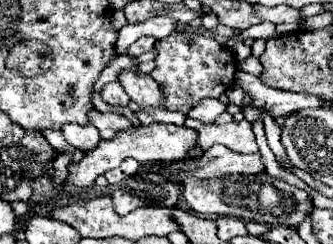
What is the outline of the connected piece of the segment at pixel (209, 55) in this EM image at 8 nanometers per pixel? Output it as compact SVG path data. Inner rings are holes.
M170 34L156 42L158 56L154 58L156 68L152 78L162 86L162 98L166 98L166 110L178 110L188 114L194 104L202 98L218 98L234 82L237 62L232 52L220 46L212 36L200 34L200 38L190 38L188 34Z

